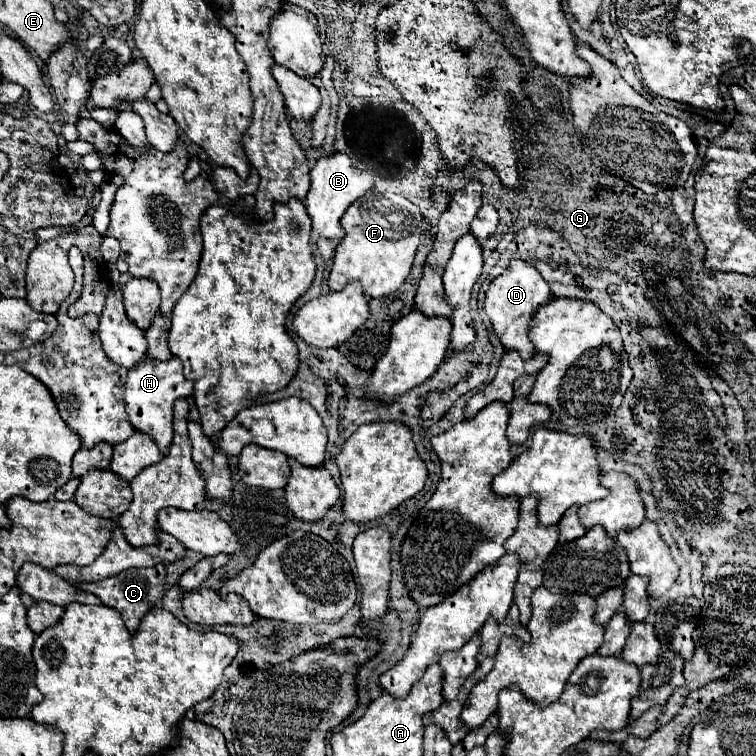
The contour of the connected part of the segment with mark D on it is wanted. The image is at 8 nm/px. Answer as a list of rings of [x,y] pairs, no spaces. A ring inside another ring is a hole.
[[[512,261],[510,267],[498,275],[486,291],[484,311],[488,313],[498,339],[506,349],[516,349],[522,359],[530,359],[536,351],[532,349],[532,341],[528,341],[528,317],[532,317],[532,313],[536,313],[536,309],[548,299],[552,299],[550,285],[544,281],[540,271],[526,261]]]

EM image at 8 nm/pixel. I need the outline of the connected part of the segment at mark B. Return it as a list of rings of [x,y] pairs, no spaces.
[[[334,153],[330,157],[320,157],[316,161],[316,165],[312,167],[310,177],[312,177],[312,185],[310,185],[310,191],[306,197],[306,209],[312,219],[314,231],[322,237],[342,239],[344,233],[342,233],[340,217],[358,197],[362,197],[366,191],[370,191],[374,187],[374,177],[368,171],[356,169],[352,159],[346,153]]]

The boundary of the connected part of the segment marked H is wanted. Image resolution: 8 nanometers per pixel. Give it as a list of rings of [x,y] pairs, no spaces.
[[[174,357],[172,361],[148,361],[148,359],[144,359],[132,371],[128,371],[124,401],[126,401],[130,423],[136,431],[152,437],[162,455],[168,453],[168,447],[170,447],[172,435],[174,435],[174,429],[172,429],[174,401],[188,399],[192,395],[192,389],[194,389],[194,385],[192,385],[192,381],[188,381],[184,377],[178,357]]]

